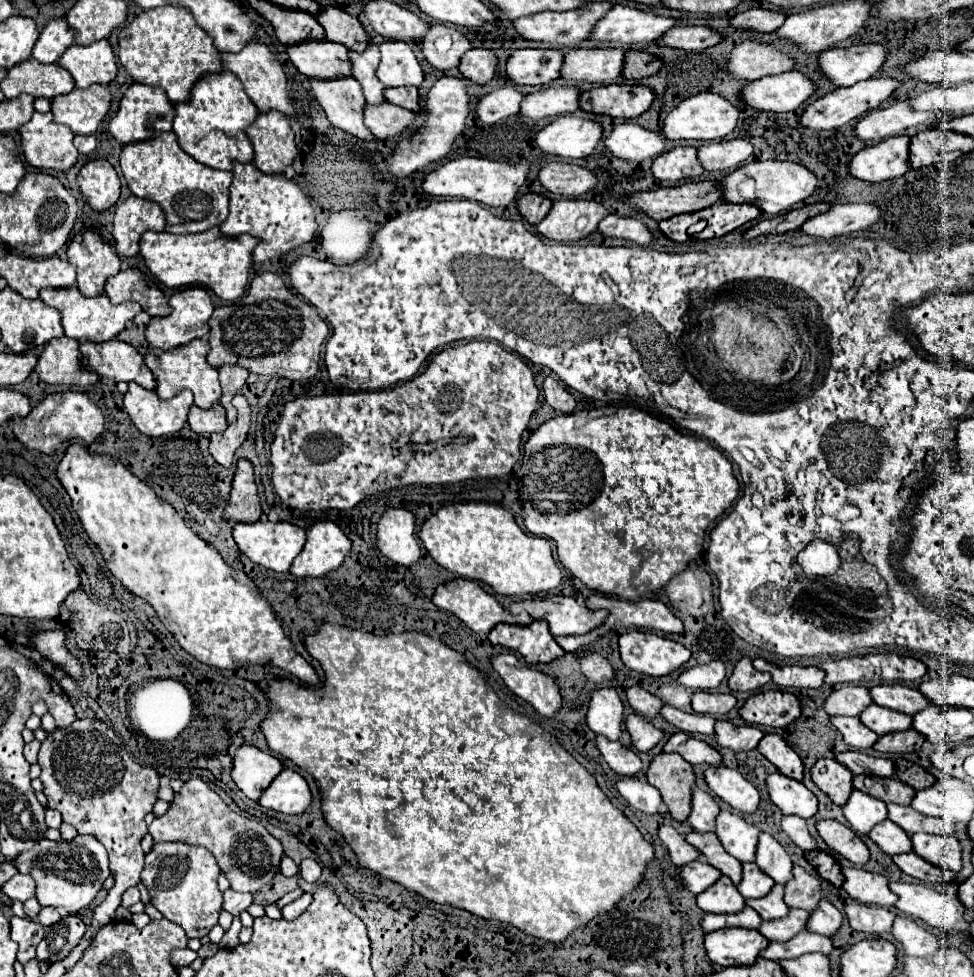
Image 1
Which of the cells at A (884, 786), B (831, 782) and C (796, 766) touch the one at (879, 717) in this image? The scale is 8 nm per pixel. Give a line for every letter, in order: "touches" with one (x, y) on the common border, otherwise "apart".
A: apart
B: apart
C: apart

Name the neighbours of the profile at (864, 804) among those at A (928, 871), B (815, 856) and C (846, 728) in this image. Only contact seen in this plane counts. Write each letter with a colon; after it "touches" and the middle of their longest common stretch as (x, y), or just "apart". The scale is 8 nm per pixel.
A: apart
B: apart
C: apart

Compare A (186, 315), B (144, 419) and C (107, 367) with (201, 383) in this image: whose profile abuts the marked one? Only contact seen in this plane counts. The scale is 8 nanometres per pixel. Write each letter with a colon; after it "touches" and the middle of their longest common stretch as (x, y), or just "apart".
A: touches (179, 345)
B: touches (176, 395)
C: touches (149, 371)

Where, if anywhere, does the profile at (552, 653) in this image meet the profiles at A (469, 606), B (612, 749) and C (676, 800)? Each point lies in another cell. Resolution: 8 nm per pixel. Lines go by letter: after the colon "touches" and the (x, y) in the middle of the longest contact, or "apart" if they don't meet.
A: touches (512, 624)
B: apart
C: apart

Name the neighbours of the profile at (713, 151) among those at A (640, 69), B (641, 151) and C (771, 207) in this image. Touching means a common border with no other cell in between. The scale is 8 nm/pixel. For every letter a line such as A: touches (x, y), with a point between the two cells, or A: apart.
A: apart
B: apart
C: touches (740, 165)

